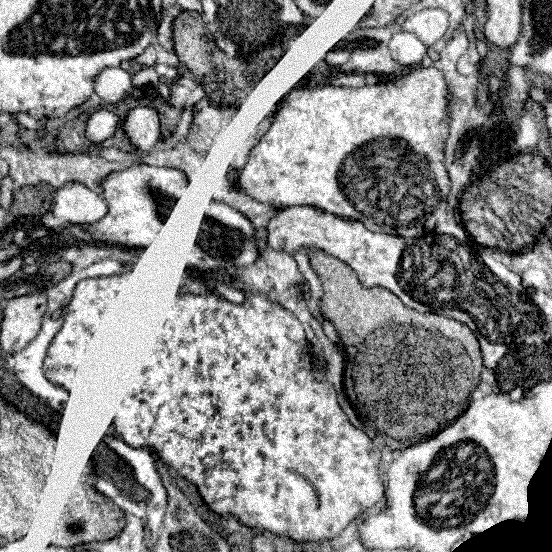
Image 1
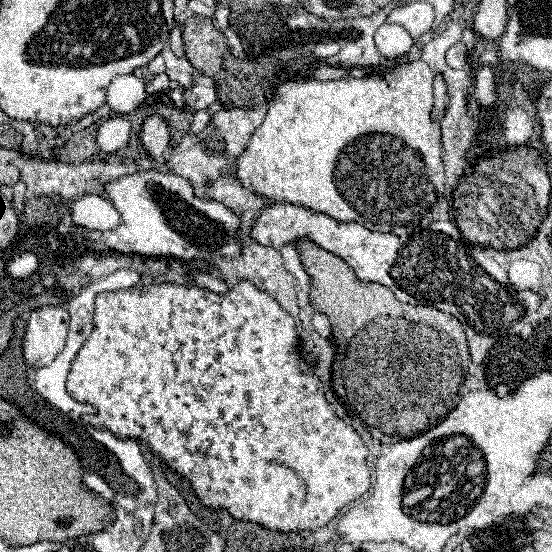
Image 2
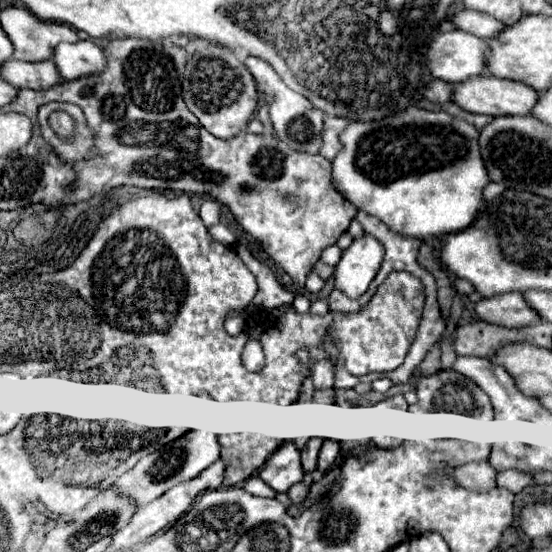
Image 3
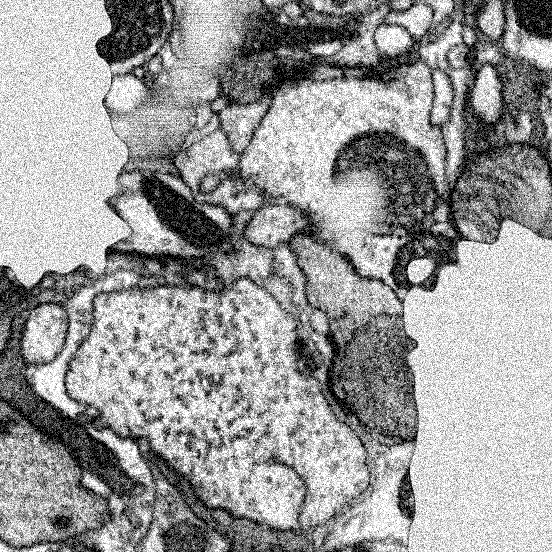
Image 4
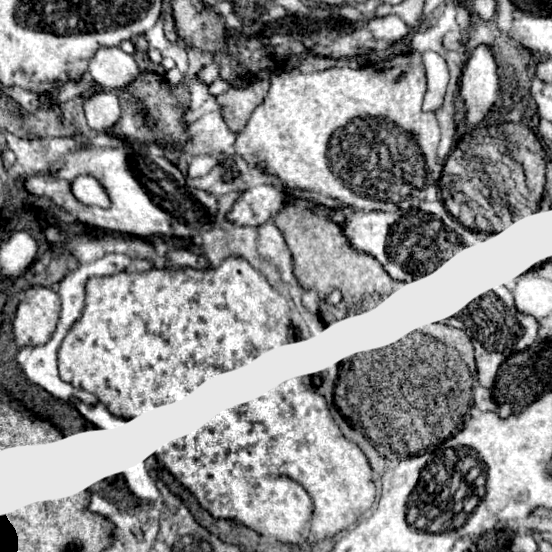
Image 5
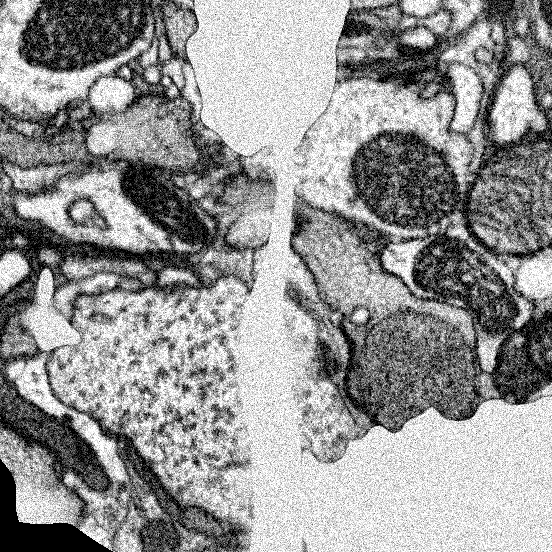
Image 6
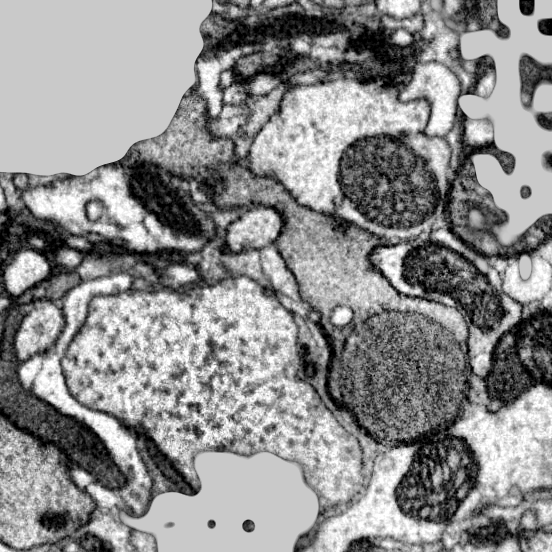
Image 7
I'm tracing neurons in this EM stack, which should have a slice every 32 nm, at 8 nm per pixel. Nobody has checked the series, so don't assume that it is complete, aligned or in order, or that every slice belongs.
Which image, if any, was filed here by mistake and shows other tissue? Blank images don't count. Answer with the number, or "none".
3

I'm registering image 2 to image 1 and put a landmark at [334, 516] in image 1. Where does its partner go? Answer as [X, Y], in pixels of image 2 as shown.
[321, 508]

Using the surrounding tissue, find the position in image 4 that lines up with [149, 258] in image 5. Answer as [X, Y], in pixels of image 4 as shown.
[157, 276]

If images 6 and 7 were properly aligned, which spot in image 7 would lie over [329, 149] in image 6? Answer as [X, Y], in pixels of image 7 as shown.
[316, 149]

